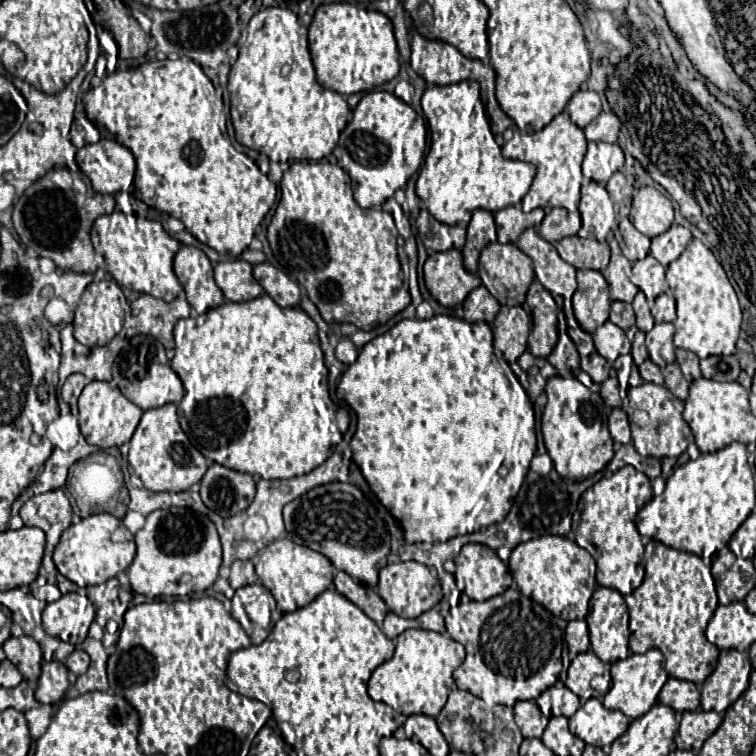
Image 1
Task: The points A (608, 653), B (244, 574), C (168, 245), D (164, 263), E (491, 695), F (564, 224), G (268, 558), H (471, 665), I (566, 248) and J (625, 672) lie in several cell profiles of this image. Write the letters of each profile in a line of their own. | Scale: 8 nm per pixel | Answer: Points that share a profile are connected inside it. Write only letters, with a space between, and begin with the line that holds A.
A
B
C D
E H
F
G
I
J

